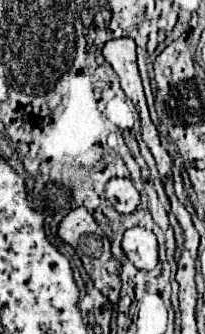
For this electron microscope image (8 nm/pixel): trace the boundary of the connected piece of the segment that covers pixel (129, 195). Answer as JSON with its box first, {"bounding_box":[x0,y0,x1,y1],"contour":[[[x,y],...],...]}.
{"bounding_box":[106,177,140,213],"contour":[[[114,177],[106,183],[106,199],[118,213],[132,213],[140,205],[140,193],[132,179]]]}

